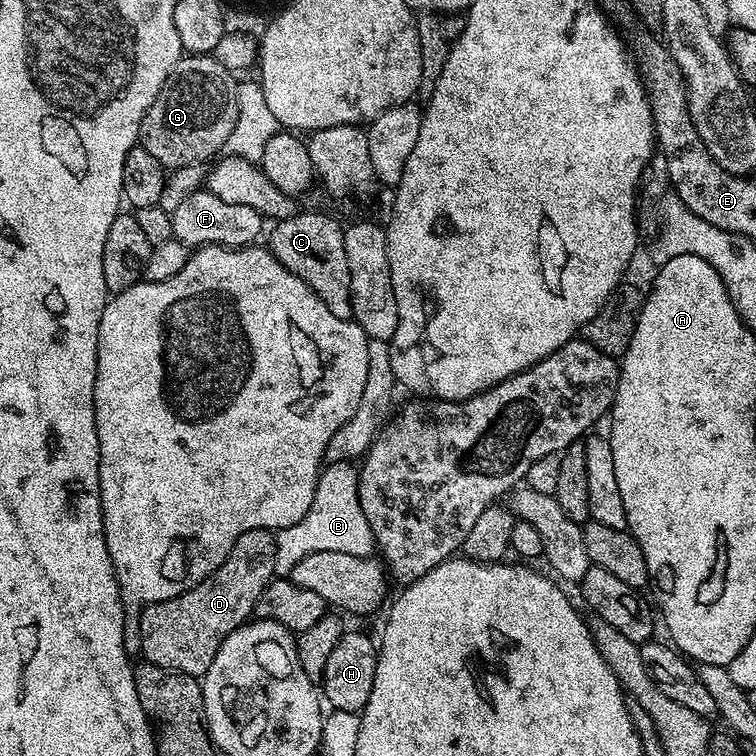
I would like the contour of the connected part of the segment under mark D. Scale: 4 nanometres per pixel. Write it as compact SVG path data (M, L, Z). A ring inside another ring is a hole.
M269 529L246 530L234 542L230 554L214 569L201 584L184 589L177 596L168 600L159 600L156 604L143 605L140 616L140 648L144 651L143 659L149 664L164 668L168 672L181 672L187 676L203 678L214 662L214 654L222 642L234 630L247 624L253 615L261 594L276 576L276 537Z

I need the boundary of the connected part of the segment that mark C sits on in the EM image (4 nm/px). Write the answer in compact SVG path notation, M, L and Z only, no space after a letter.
M304 212L275 221L267 233L267 247L274 258L290 274L294 274L315 292L324 307L330 309L336 319L352 320L352 295L350 294L350 266L346 263L344 228L332 216L324 212Z

